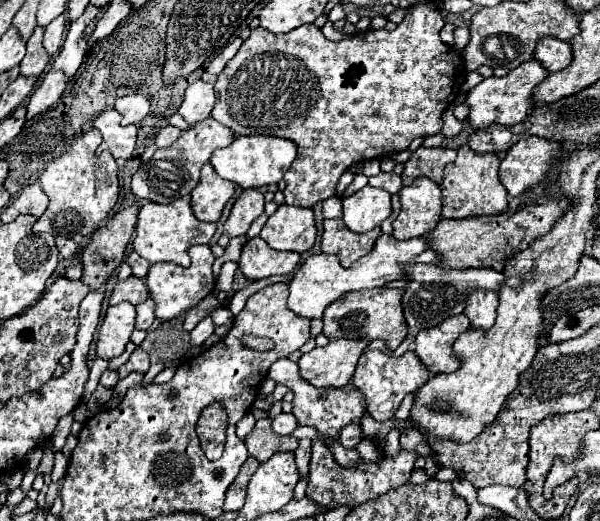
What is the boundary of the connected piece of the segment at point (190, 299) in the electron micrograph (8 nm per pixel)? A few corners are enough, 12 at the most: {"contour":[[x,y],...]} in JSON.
{"contour":[[209,245],[191,267],[151,265],[145,283],[155,317],[171,321],[213,293]]}

